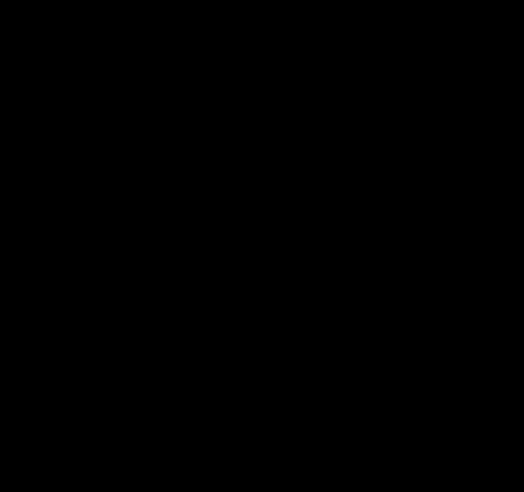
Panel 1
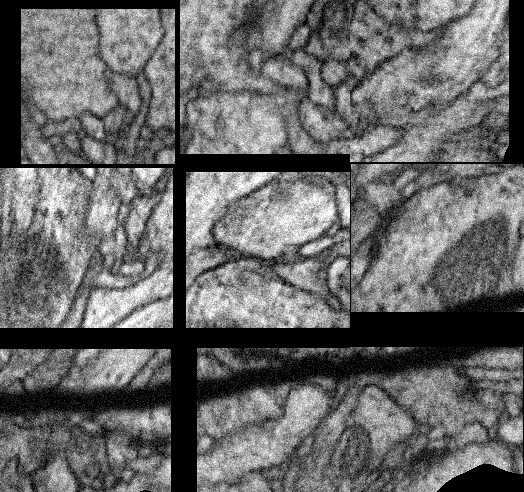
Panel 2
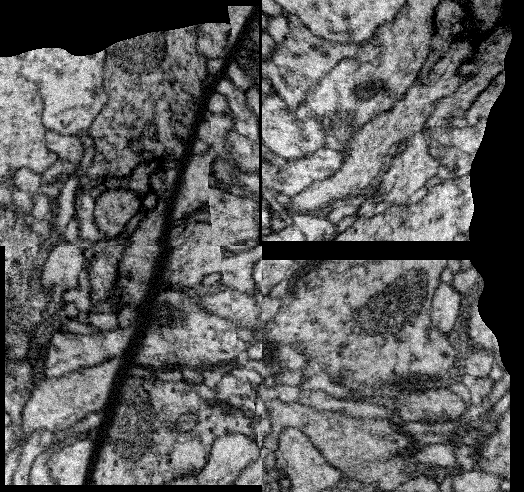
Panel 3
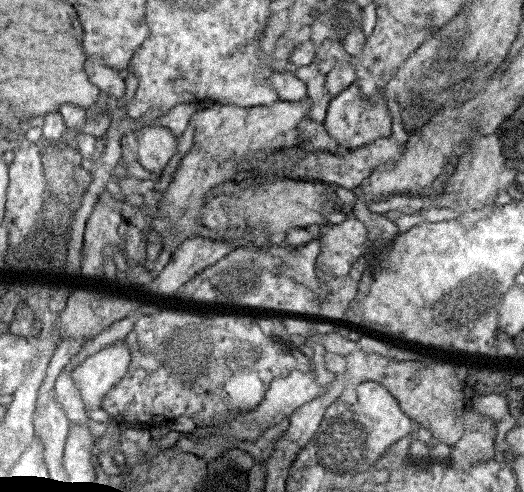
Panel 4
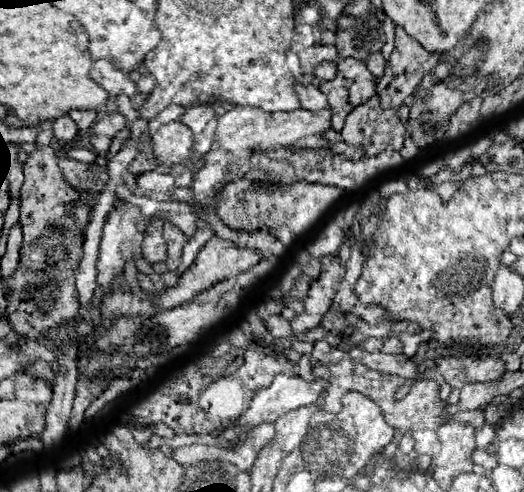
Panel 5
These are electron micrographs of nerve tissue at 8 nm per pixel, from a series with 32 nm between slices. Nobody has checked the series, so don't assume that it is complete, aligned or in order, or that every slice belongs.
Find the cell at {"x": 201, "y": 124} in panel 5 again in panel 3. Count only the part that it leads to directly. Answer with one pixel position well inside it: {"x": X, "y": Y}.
{"x": 139, "y": 180}

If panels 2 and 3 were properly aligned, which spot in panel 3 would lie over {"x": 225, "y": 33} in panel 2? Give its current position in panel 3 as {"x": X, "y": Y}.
{"x": 180, "y": 108}

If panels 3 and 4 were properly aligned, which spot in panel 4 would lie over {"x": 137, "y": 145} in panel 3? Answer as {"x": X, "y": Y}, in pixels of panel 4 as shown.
{"x": 180, "y": 85}

